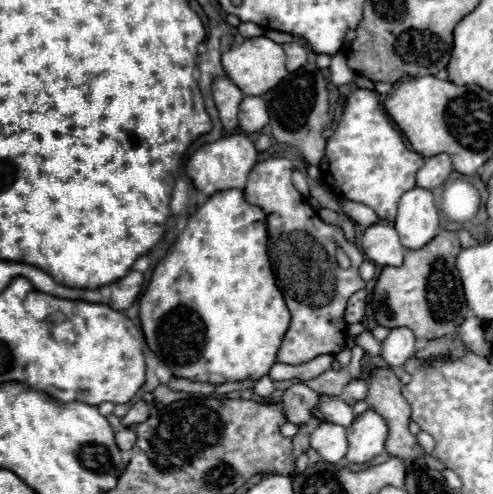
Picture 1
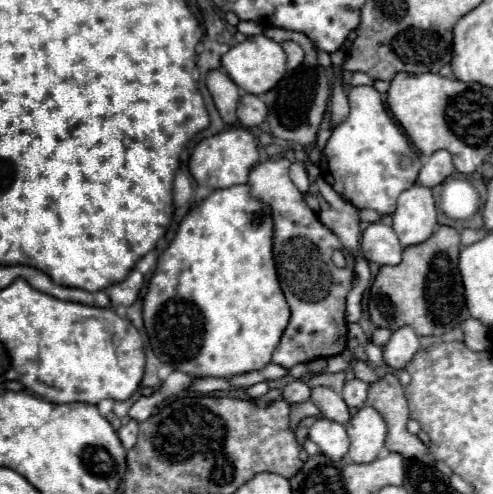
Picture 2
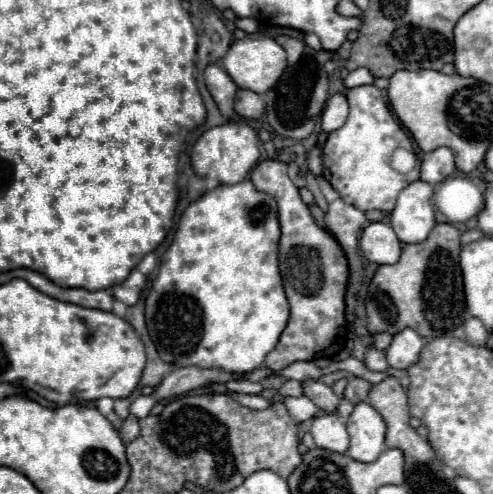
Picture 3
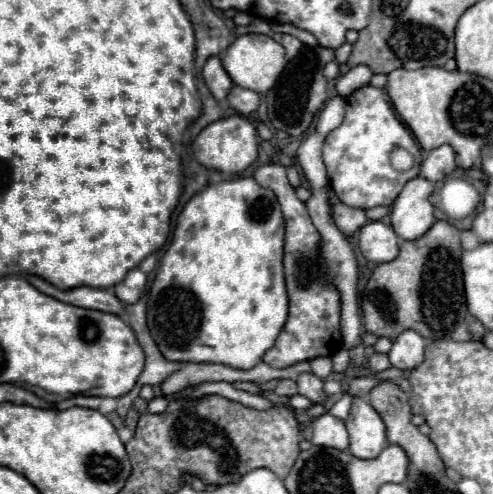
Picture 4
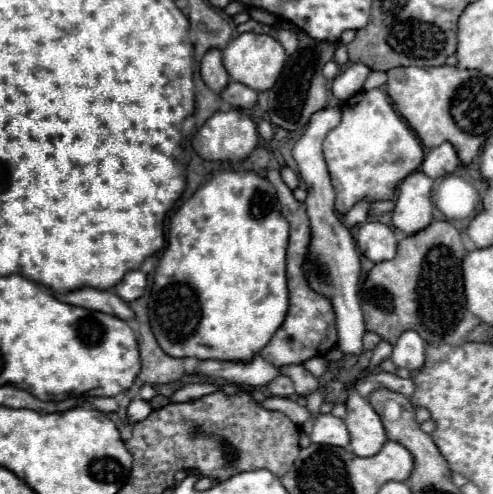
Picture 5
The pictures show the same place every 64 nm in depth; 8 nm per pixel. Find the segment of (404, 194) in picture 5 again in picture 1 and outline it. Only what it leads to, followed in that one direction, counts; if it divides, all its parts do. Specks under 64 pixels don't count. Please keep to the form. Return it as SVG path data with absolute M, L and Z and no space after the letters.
M426 188L408 190L398 204L398 216L394 228L400 234L400 242L408 250L418 250L438 232L438 210L432 200L432 192Z

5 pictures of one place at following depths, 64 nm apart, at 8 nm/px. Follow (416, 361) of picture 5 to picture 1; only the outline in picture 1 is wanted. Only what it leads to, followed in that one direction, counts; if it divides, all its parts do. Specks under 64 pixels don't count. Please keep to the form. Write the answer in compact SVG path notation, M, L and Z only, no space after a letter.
M392 328L388 338L382 342L382 358L390 368L402 366L416 354L416 336L410 328Z

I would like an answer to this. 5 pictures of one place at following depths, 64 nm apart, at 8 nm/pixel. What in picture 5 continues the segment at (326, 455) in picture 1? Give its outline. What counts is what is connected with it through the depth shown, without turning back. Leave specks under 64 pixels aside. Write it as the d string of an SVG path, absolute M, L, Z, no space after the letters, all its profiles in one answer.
M320 414L314 422L310 440L316 444L346 448L350 442L350 436L348 436L348 430L346 430L346 424L342 418L336 418L334 414Z

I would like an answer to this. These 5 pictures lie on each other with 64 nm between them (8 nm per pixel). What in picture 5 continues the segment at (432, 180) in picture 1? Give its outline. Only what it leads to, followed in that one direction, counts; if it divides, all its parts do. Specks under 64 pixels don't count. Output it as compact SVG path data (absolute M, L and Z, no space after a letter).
M444 142L438 148L432 148L426 152L424 162L422 162L422 172L430 178L442 178L446 174L452 174L458 164L460 160L454 146Z

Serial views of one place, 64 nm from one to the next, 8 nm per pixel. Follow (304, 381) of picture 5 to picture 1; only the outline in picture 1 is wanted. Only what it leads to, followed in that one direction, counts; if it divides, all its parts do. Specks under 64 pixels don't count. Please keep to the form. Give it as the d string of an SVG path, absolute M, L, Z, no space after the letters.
M320 394L320 398L318 398L318 410L322 412L324 420L328 420L328 422L334 422L334 424L340 424L340 426L350 426L354 422L352 406L348 406L338 396Z

